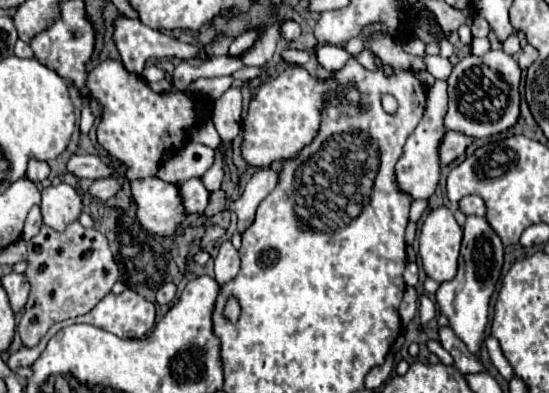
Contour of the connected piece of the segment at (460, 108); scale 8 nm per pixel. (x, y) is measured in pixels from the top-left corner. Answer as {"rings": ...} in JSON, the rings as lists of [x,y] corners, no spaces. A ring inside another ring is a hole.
{"rings":[[[491,49],[481,57],[467,55],[453,67],[447,81],[449,109],[445,115],[445,129],[463,133],[467,137],[491,137],[517,123],[521,69],[505,51]]]}

